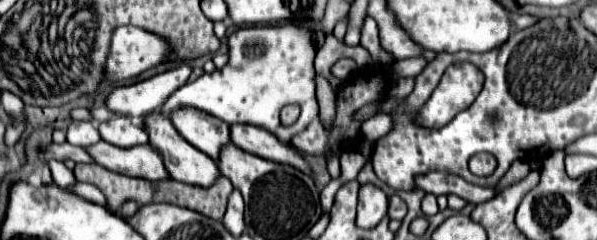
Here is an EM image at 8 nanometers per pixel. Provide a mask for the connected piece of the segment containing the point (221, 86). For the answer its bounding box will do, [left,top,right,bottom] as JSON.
[160,24,318,144]

